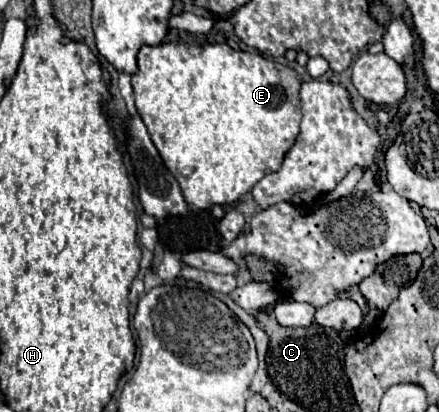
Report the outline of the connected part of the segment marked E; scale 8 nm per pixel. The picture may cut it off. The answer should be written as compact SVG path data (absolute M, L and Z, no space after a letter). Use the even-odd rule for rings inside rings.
M166 42L142 46L132 88L136 110L166 168L178 180L184 200L200 210L210 210L216 204L230 206L268 172L276 172L300 130L300 80L296 72L262 54L232 50L228 44Z

